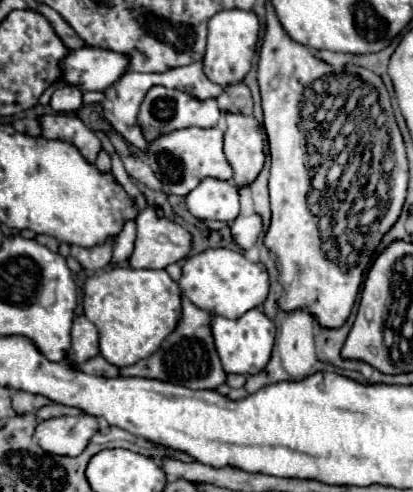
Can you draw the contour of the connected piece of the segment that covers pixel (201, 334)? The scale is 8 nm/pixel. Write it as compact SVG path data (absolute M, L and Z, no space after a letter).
M187 296L181 298L183 312L177 328L163 340L157 352L153 352L149 358L139 360L137 364L119 368L119 376L143 376L143 378L155 378L171 384L181 384L191 390L203 390L203 388L219 388L225 384L227 374L223 370L223 364L219 360L219 354L213 344L211 334L211 314L197 308Z

